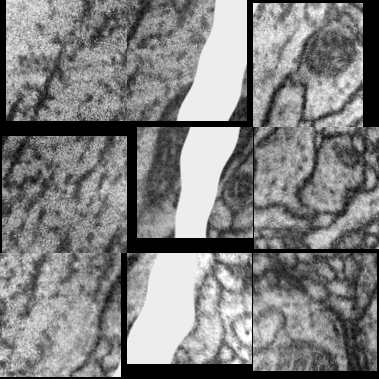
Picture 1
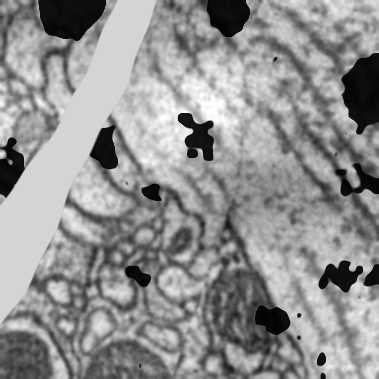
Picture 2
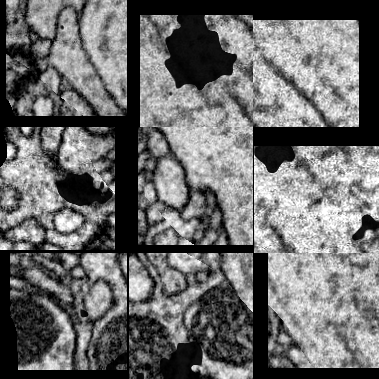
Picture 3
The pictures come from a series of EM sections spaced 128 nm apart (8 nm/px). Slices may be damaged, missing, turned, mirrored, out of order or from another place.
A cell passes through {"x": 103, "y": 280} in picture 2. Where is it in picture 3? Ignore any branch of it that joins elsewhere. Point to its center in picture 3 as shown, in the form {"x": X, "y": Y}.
{"x": 136, "y": 284}

